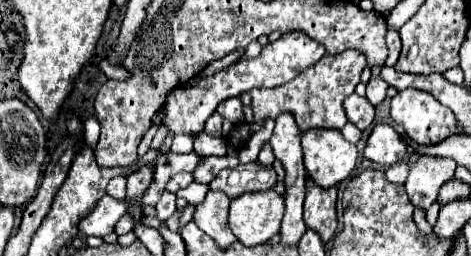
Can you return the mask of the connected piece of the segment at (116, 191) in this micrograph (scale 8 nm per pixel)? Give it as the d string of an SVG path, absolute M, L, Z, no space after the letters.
M112 178L108 182L108 188L106 192L112 196L112 198L124 198L126 196L126 178Z

